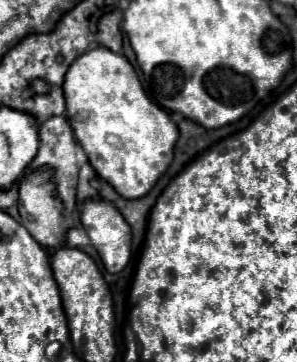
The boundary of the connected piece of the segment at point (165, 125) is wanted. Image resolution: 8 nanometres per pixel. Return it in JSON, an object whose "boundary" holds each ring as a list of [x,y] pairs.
{"boundary":[[[103,46],[81,54],[77,60],[73,60],[73,64],[69,66],[65,74],[63,94],[67,104],[67,120],[73,128],[75,138],[83,146],[89,158],[89,164],[99,174],[99,178],[109,182],[117,190],[117,194],[121,194],[123,198],[129,198],[129,200],[143,198],[171,164],[179,130],[171,122],[169,114],[145,96],[143,86],[137,78],[137,72],[129,64],[129,60]]]}

